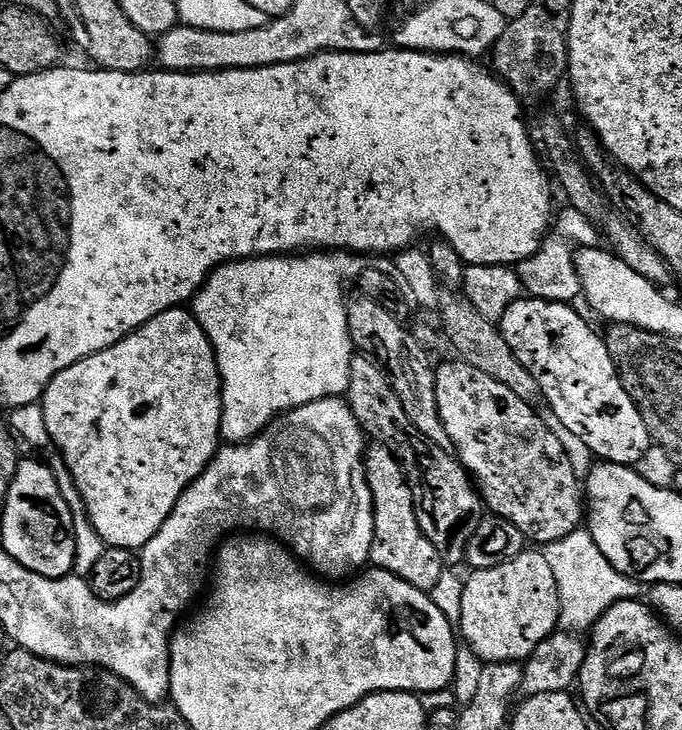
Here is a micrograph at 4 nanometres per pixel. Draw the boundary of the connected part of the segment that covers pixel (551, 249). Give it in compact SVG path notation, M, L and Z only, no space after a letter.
M565 205L564 209L557 211L556 227L560 237L551 235L544 241L543 246L524 259L516 266L519 274L521 287L533 298L537 300L554 301L556 303L573 303L581 297L581 284L577 274L577 266L574 248L570 244L576 244L578 248L597 247L602 240L601 233L594 222L580 210L572 205Z

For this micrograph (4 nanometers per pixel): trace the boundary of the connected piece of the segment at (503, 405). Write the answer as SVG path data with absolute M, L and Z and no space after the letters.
M452 358L449 364L436 368L436 393L438 394L438 414L452 448L461 464L472 477L481 500L487 511L494 516L514 522L522 530L525 541L536 546L547 546L574 534L581 527L586 516L582 503L582 484L574 474L574 468L567 461L566 451L561 443L550 434L543 415L533 405L522 402L514 390L494 382L490 374L474 370L474 366L465 364L459 358Z

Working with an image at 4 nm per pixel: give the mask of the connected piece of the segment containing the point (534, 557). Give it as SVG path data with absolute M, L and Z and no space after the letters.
M525 550L518 558L506 562L502 566L478 568L471 575L472 577L468 576L464 580L462 590L462 612L458 632L463 643L484 664L497 664L498 662L515 664L527 661L528 657L534 654L536 647L547 636L557 631L559 622L559 590L555 584L554 573L550 570L543 551Z

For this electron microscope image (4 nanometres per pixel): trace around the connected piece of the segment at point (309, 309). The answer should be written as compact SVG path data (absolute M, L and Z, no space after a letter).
M316 250L311 254L285 254L282 256L253 256L246 260L232 260L228 264L222 264L209 274L208 280L203 284L190 301L190 311L202 326L206 338L216 351L216 361L220 371L222 382L222 422L220 423L221 441L228 444L243 444L253 440L263 428L271 424L278 416L294 410L298 406L306 406L315 400L321 400L327 396L343 397L350 386L350 362L354 355L352 333L348 331L348 300L344 296L344 283L348 279L359 277L360 272L366 266L363 255L349 254L340 250L335 254L325 254Z

